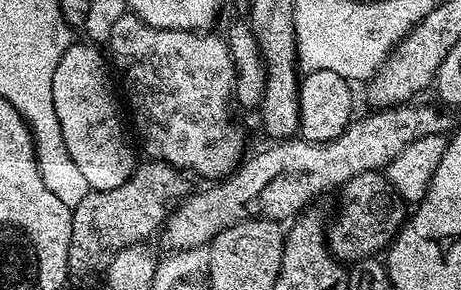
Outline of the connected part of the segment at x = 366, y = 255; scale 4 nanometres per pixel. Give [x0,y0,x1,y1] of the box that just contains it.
[327,171,407,263]

